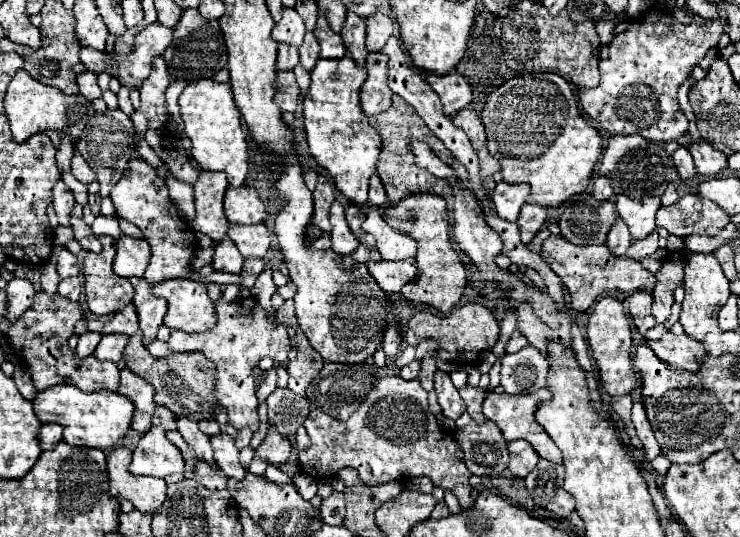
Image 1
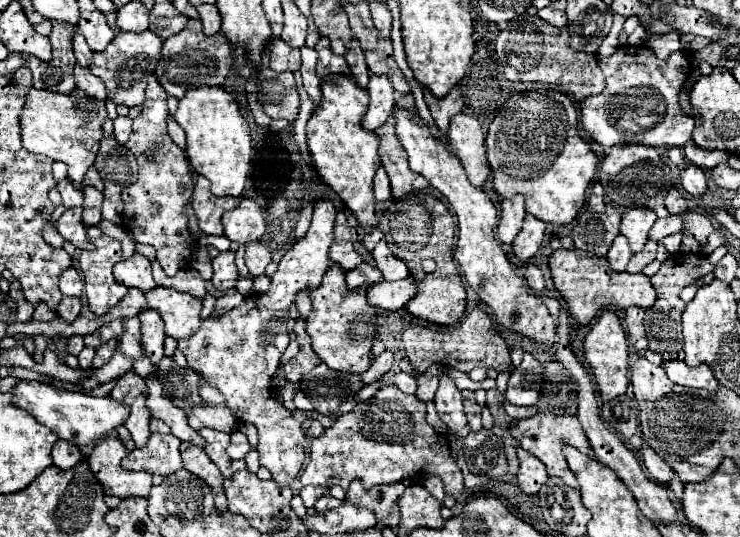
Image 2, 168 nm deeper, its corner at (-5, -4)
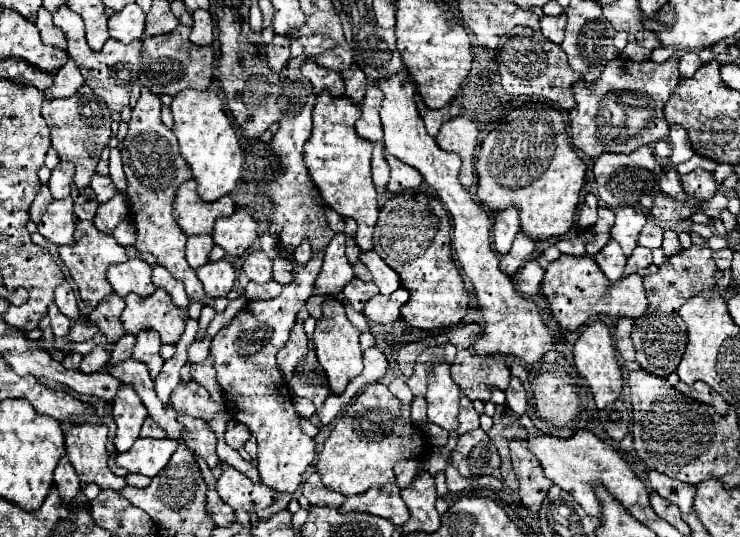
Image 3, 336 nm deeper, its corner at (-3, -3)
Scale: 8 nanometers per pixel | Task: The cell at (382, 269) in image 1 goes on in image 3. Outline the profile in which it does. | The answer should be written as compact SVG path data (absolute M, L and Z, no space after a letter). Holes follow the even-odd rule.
M399 288L389 296L377 294L365 304L363 314L377 324L389 324L389 322L395 322L399 318L399 308L407 300L409 300L409 292L405 288Z

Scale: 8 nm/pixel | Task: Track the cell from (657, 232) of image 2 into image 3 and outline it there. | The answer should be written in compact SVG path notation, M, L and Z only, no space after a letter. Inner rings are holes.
M647 222L639 234L637 244L649 250L655 250L655 248L661 248L661 240L663 240L663 228L655 226L653 222Z

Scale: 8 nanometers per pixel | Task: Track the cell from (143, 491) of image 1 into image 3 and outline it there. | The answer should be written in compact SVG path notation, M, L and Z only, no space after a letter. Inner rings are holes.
M83 422L67 428L65 446L67 458L83 484L93 482L99 488L121 490L125 478L115 476L107 466L107 426L103 422Z

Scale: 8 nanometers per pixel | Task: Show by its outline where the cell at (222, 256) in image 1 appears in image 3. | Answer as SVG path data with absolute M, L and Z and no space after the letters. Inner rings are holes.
M227 258L217 262L207 262L197 270L197 278L203 282L207 296L221 298L233 290L235 284L235 268Z

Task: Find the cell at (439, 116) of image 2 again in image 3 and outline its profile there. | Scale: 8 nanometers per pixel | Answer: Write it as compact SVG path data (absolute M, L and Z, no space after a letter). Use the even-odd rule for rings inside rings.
M419 94L415 96L415 104L417 104L417 110L419 110L419 116L421 116L423 122L425 122L427 134L435 138L437 132L439 132L439 128L441 128L441 124L451 118L451 116L449 116L449 106L439 108L439 110L431 110L431 108L427 108L427 106L423 104L423 100L421 100Z

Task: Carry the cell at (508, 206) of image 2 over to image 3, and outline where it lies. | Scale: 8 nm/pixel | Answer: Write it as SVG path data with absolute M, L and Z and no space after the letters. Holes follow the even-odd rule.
M507 208L493 216L493 244L499 254L509 252L517 232L519 232L519 212L515 208Z

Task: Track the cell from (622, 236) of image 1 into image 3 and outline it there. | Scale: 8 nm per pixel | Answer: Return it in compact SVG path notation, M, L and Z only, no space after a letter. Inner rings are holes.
M611 240L605 250L599 250L599 254L595 254L595 262L599 264L601 272L611 280L617 282L623 276L623 268L625 268L625 254L621 252L621 246L617 246L615 240Z

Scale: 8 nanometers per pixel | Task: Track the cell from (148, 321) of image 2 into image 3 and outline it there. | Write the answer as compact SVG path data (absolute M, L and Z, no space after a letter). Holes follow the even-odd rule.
M151 330L139 332L137 344L133 348L133 358L147 364L151 378L157 378L157 374L161 372L161 366L163 366L159 348L161 348L161 340L159 340L157 332L151 332Z

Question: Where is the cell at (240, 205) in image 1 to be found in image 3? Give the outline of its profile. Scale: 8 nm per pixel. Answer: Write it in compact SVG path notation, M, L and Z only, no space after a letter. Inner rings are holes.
M239 208L233 216L215 220L211 238L225 250L225 254L241 256L257 238L257 222L247 210Z

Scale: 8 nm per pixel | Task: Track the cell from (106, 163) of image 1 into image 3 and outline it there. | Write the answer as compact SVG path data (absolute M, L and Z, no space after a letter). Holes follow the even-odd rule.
M117 192L115 198L111 198L105 204L99 204L97 216L95 216L95 226L105 234L113 234L117 224L125 220L125 214L127 214L127 206L123 202L123 196Z

